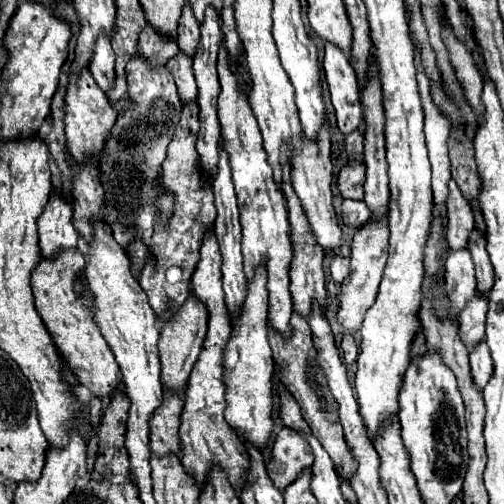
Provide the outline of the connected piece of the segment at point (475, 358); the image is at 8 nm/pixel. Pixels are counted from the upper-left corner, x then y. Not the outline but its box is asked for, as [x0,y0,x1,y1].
[469,345,493,391]

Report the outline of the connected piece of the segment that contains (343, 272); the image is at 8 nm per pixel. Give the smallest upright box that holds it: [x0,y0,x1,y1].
[331,255,349,283]

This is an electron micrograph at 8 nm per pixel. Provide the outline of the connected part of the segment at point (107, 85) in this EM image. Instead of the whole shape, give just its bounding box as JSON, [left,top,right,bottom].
[91,37,115,93]

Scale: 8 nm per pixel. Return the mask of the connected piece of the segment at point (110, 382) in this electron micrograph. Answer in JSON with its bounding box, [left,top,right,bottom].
[31,249,119,397]

